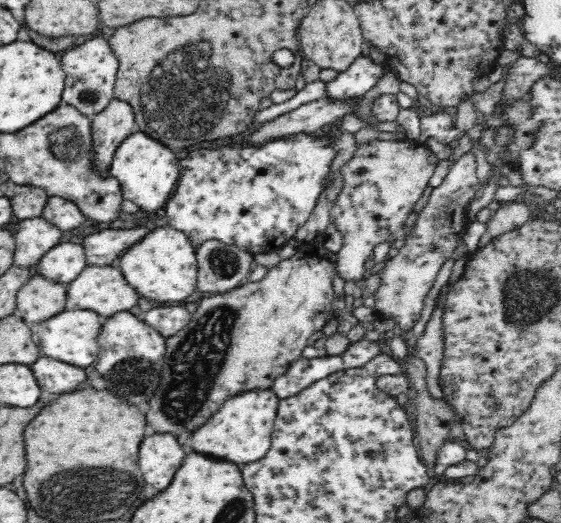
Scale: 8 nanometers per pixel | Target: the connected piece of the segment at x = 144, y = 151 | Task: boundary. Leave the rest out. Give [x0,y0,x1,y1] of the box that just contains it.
[109,130,181,214]

